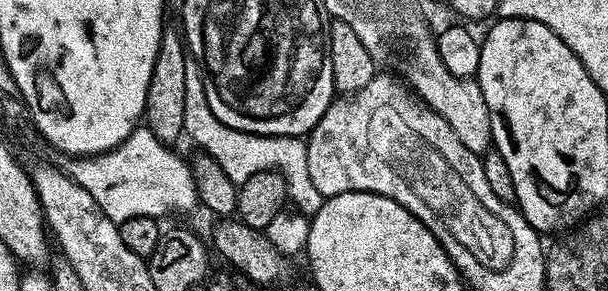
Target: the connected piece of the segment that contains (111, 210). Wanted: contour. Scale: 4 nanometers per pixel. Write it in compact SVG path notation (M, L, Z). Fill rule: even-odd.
M142 125L118 146L117 151L83 158L79 162L82 164L79 165L77 174L82 187L94 195L100 209L104 209L104 213L113 223L132 221L132 217L152 217L162 221L165 220L165 215L170 215L173 211L190 211L200 203L191 164L186 164L180 156L173 155L172 152L174 151L161 143L146 125Z

